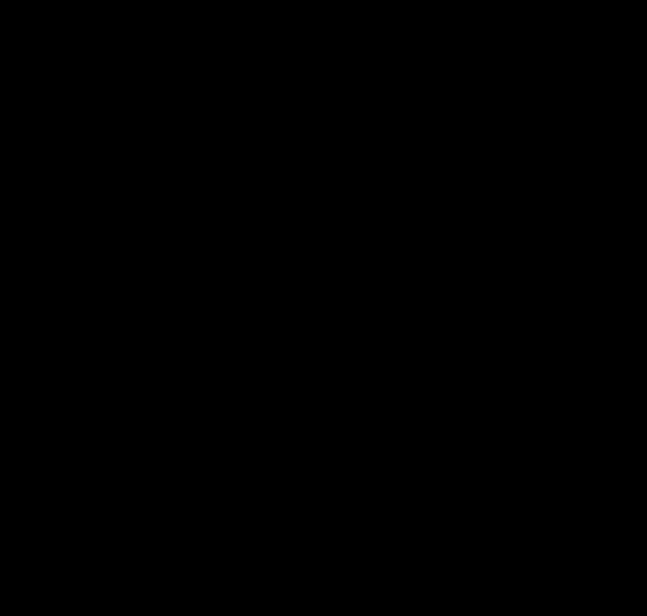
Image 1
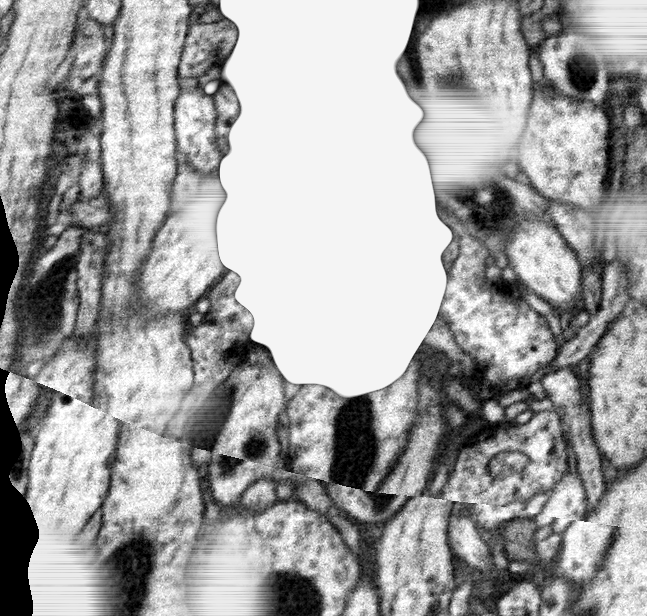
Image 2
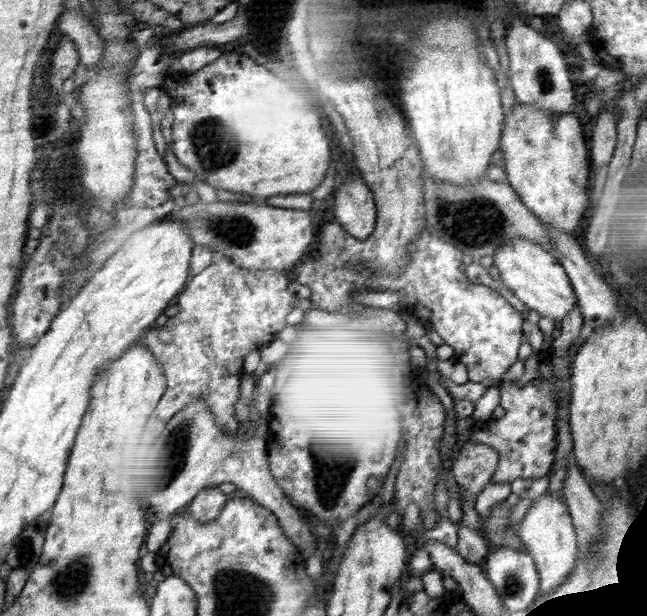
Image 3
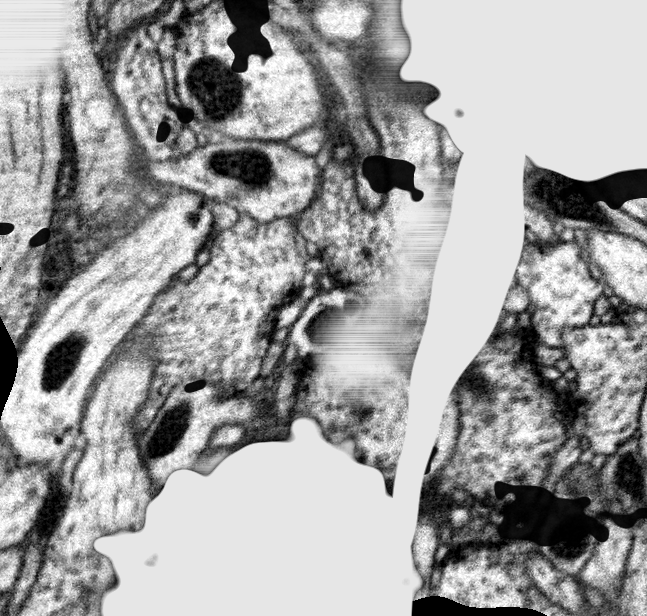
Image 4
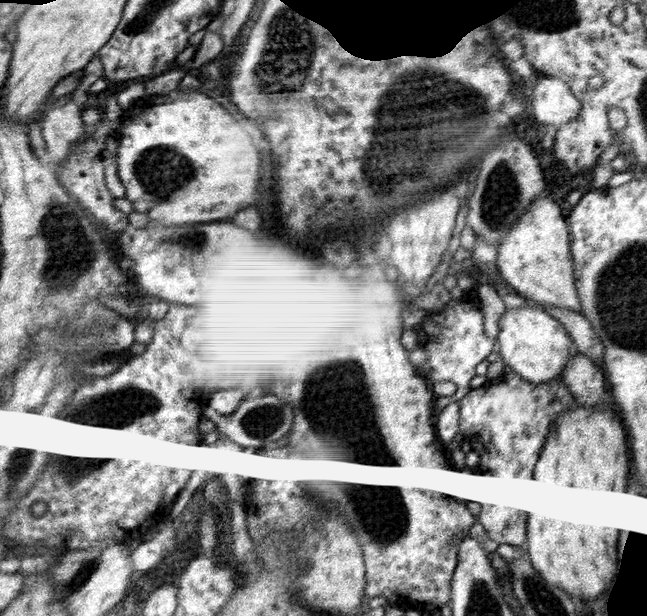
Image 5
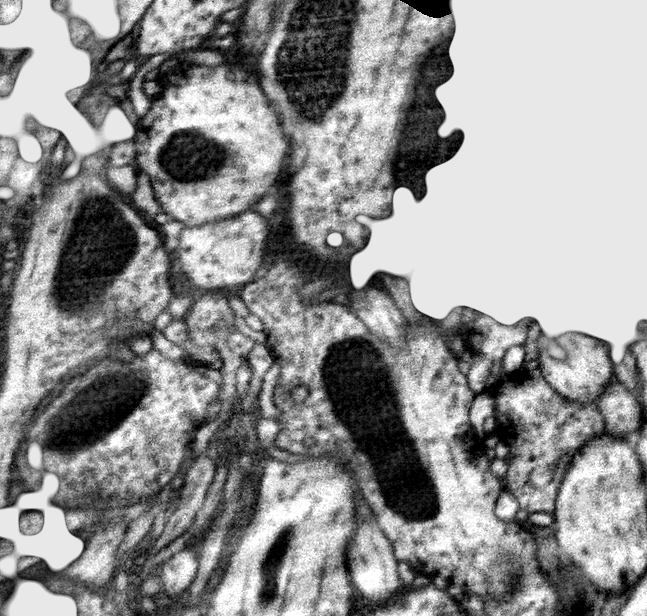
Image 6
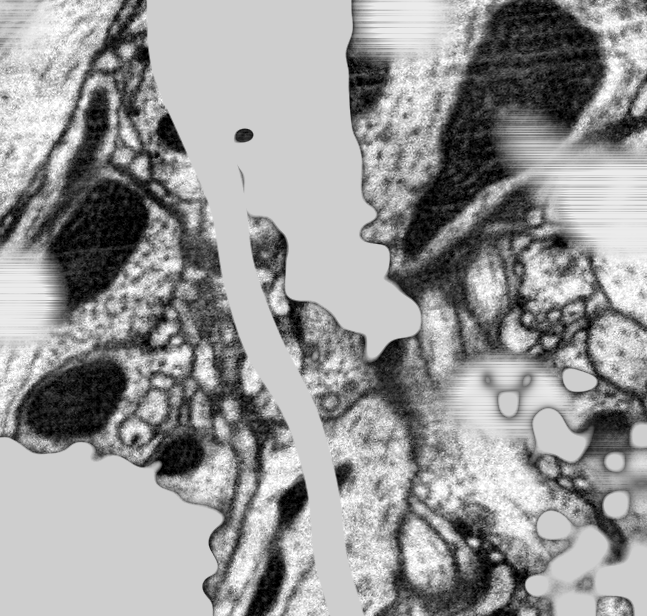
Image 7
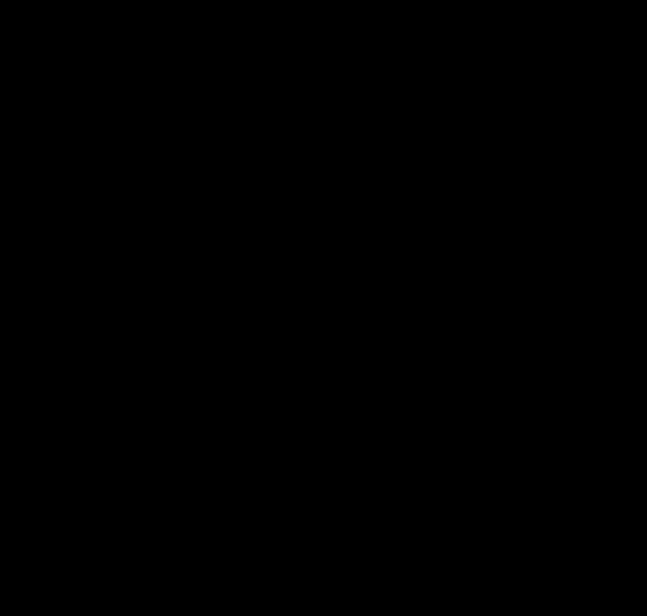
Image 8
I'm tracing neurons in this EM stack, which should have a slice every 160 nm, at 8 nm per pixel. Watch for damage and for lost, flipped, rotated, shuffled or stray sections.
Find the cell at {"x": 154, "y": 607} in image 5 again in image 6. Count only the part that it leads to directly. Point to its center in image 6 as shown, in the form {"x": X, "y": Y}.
{"x": 177, "y": 575}

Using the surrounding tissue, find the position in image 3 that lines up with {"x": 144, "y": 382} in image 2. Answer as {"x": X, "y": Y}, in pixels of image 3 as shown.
{"x": 119, "y": 386}

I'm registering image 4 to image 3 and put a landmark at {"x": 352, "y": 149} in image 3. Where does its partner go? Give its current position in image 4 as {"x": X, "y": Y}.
{"x": 363, "y": 94}

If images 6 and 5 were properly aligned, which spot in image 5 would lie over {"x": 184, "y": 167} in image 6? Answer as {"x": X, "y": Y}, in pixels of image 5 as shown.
{"x": 154, "y": 180}

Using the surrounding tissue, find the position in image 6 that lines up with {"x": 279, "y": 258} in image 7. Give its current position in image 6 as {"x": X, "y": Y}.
{"x": 243, "y": 295}

